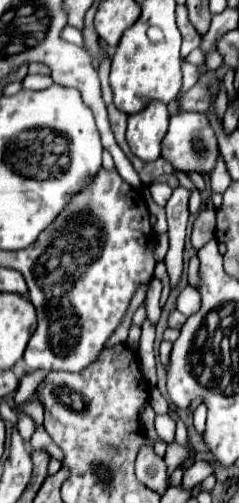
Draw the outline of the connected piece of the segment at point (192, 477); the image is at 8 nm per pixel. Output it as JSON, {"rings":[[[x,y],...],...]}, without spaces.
{"rings":[[[196,459],[196,463],[184,473],[182,485],[184,487],[196,487],[200,481],[204,481],[208,475],[214,473],[214,461],[208,459]]]}

